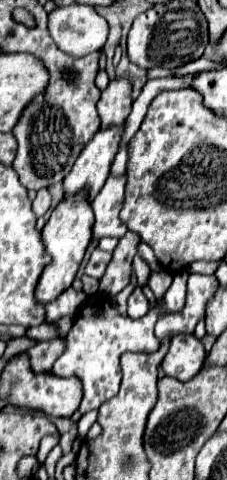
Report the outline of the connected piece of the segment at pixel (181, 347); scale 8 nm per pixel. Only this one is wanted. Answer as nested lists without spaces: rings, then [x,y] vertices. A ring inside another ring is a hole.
[[[176,334],[170,340],[170,350],[162,360],[162,370],[180,382],[188,382],[198,374],[206,358],[202,342],[192,334]]]

